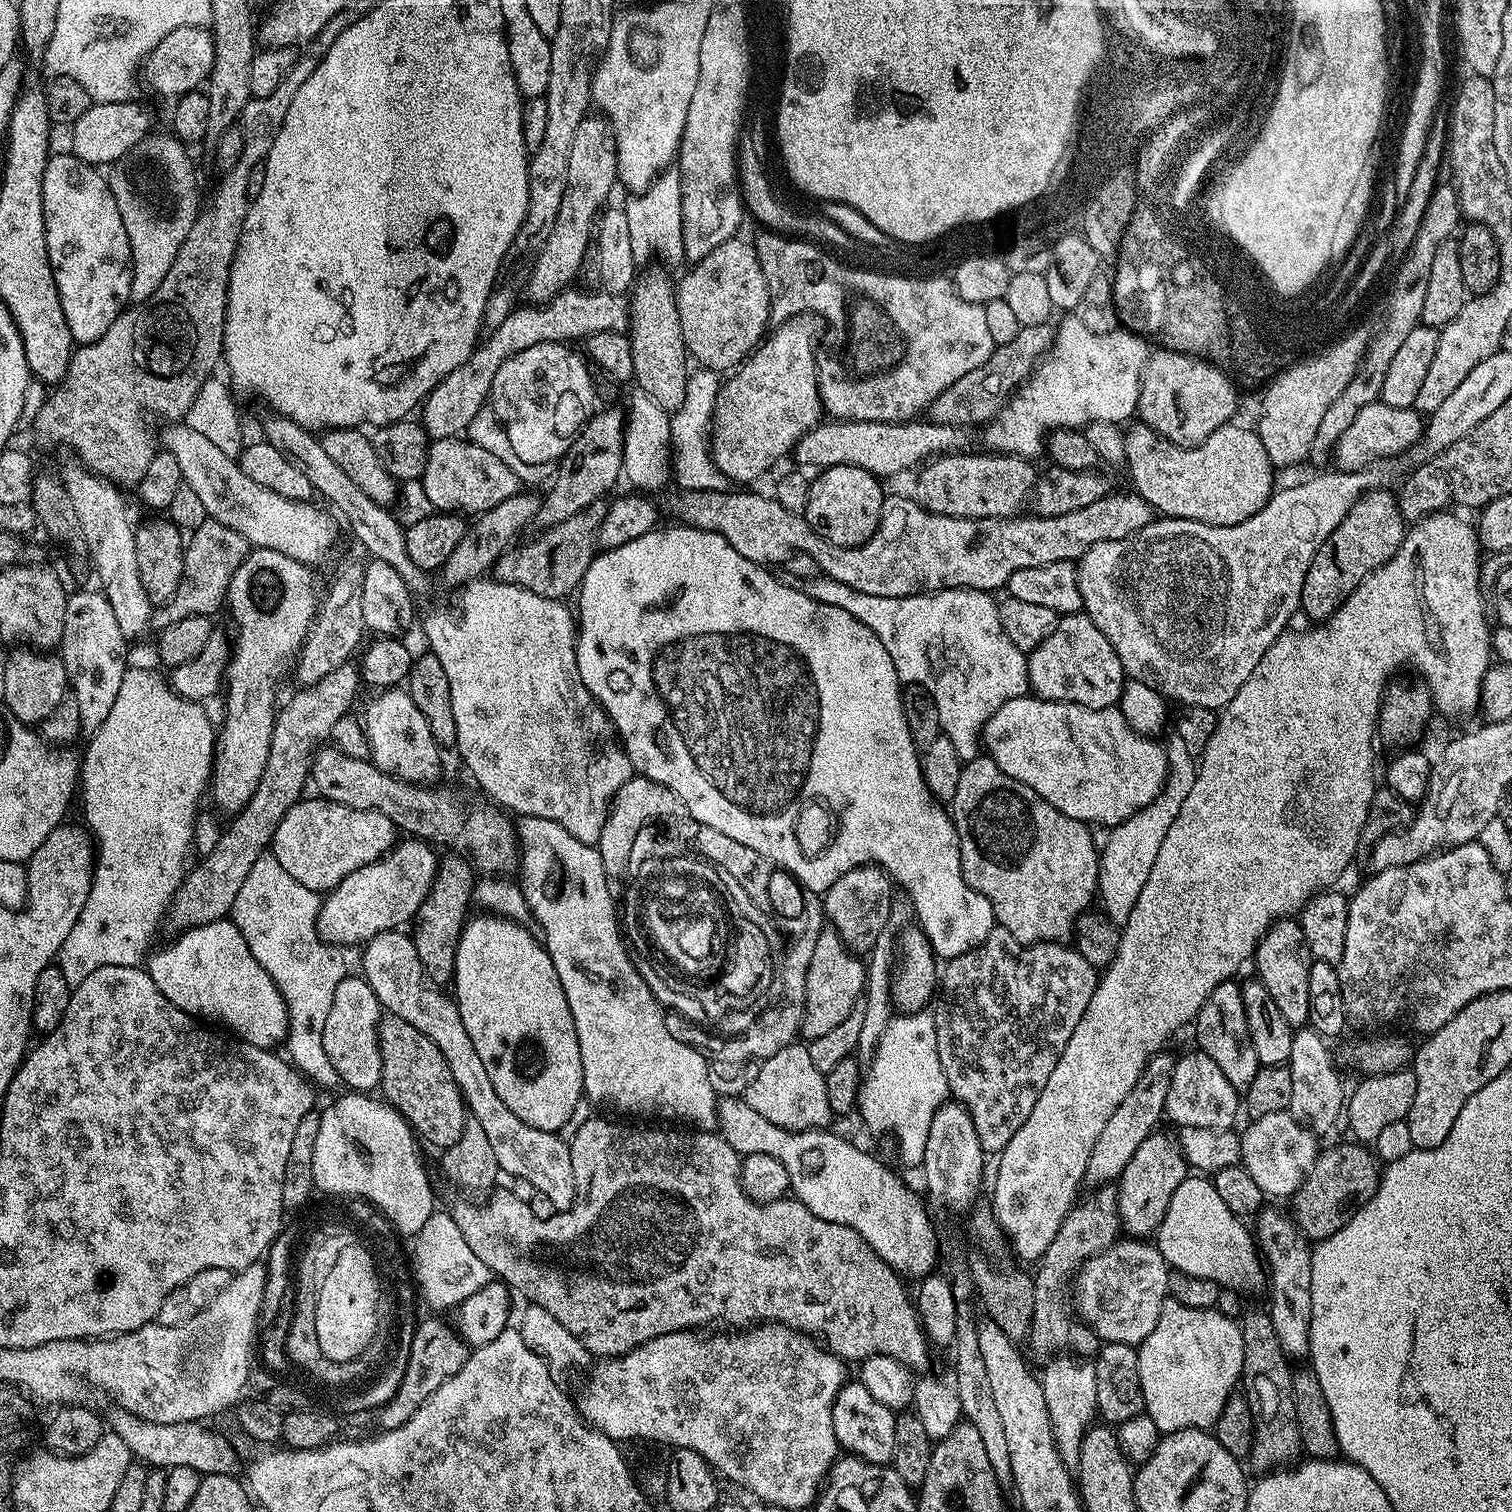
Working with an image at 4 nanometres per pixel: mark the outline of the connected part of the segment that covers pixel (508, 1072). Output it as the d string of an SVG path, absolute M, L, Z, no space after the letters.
M499 914L474 915L465 923L463 935L457 942L454 999L456 1008L462 1014L462 1022L466 1026L466 1034L470 1034L470 1042L474 1042L474 1050L478 1050L478 1058L482 1058L482 1066L486 1066L486 1074L490 1074L490 1082L494 1082L494 1090L498 1090L498 1098L510 1106L526 1122L526 1126L534 1126L538 1130L559 1133L562 1126L574 1114L577 1099L584 1096L584 1075L582 1074L582 1054L578 1046L578 1034L574 1026L574 1018L570 1014L570 1002L566 1002L566 994L562 990L562 982L558 982L558 970L554 970L554 962L548 949L539 939L536 940L524 929L523 923L507 919Z

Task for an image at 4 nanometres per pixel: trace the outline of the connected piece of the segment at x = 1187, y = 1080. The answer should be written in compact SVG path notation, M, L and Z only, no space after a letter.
M1193 1050L1175 1061L1164 1111L1167 1119L1172 1119L1180 1128L1202 1126L1231 1129L1236 1115L1242 1112L1242 1096L1234 1086L1230 1086L1230 1082L1226 1082L1226 1074L1218 1070L1214 1058L1210 1058L1205 1052Z

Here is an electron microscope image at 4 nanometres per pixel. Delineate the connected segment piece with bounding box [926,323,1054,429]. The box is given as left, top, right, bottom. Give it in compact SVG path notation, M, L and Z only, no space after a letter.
M1051 323L1021 327L1020 333L1011 342L993 347L990 358L982 366L962 374L954 386L946 386L938 398L926 410L927 419L934 424L945 424L951 428L967 429L968 424L983 426L1000 412L1009 396L1027 380L1032 369L1044 353L1052 346L1054 328Z

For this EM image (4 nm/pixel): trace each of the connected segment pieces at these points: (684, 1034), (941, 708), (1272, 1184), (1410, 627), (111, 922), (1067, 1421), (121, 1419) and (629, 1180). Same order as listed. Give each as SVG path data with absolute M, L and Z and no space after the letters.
M796 962L791 967L783 967L781 975L784 982L784 1000L788 1004L782 1005L781 1008L765 1007L764 1011L756 1017L756 1021L735 1038L725 1038L707 1028L701 1028L699 1024L693 1024L691 1020L680 1014L665 1015L666 1030L670 1030L670 1034L674 1034L678 1042L686 1042L686 1046L696 1048L708 1058L755 1060L778 1054L778 1050L782 1050L800 1036L800 1027L804 1017L807 970L808 965L804 962Z
M823 574L805 579L802 590L807 596L854 614L878 634L901 685L917 684L934 698L941 733L954 742L962 762L981 755L984 727L998 706L1029 695L1026 653L1010 642L1000 621L997 601L992 601L987 592L947 588L921 596L886 598L862 594Z
M1291 1111L1266 1114L1266 1118L1252 1120L1249 1125L1245 1132L1239 1133L1240 1164L1250 1174L1250 1178L1258 1182L1265 1197L1291 1197L1314 1166L1318 1155L1317 1133L1313 1132L1307 1124L1300 1123Z
M1445 510L1442 512L1432 512L1428 516L1423 516L1421 520L1415 521L1405 531L1404 541L1402 546L1398 546L1398 550L1394 554L1394 558L1390 558L1380 568L1375 568L1370 575L1368 575L1362 583L1360 583L1345 600L1340 603L1333 616L1328 617L1327 620L1317 623L1312 626L1309 632L1292 632L1293 630L1285 631L1284 635L1272 643L1270 650L1266 650L1266 654L1262 654L1262 658L1258 662L1258 666L1254 666L1254 674L1250 674L1250 678L1246 682L1242 682L1242 686L1238 690L1238 694L1234 694L1234 698L1231 702L1222 709L1217 715L1216 725L1214 726L1214 732L1210 735L1209 741L1206 742L1205 750L1198 757L1198 767L1196 769L1196 781L1194 786L1190 786L1190 794L1186 794L1186 802L1182 802L1182 810L1178 810L1178 818L1174 818L1174 822L1170 822L1170 830L1166 830L1166 838L1162 838L1162 846L1158 846L1158 858L1154 858L1154 866L1150 870L1150 878L1146 878L1146 886L1142 886L1142 894L1138 894L1138 902L1134 902L1134 910L1130 910L1130 918L1119 929L1120 941L1116 948L1116 956L1113 958L1107 967L1103 969L1102 975L1099 977L1094 994L1090 998L1090 1006L1086 1006L1086 1014L1082 1014L1082 1022L1078 1022L1078 1026L1074 1026L1074 1034L1070 1038L1070 1042L1066 1046L1066 1050L1062 1050L1062 1054L1058 1058L1058 1066L1054 1066L1054 1074L1050 1074L1050 1078L1046 1078L1046 1086L1042 1086L1042 1094L1038 1098L1038 1102L1034 1102L1034 1110L1030 1110L1030 1118L1026 1118L1026 1122L1022 1122L1022 1126L1014 1134L1014 1138L1010 1138L1010 1142L1005 1146L1003 1152L999 1153L998 1160L1000 1165L996 1168L996 1181L992 1184L992 1201L990 1201L990 1207L992 1213L995 1214L997 1222L1000 1224L1000 1228L1004 1231L1004 1235L1007 1236L1009 1245L1017 1257L1021 1256L1024 1260L1032 1260L1032 1262L1039 1261L1040 1255L1046 1250L1046 1246L1050 1246L1050 1242L1054 1242L1054 1234L1058 1234L1058 1230L1062 1226L1062 1222L1068 1217L1068 1212L1071 1210L1074 1201L1077 1199L1078 1193L1076 1193L1076 1187L1081 1187L1084 1184L1084 1171L1086 1166L1090 1162L1090 1150L1094 1150L1094 1142L1098 1142L1098 1134L1102 1134L1102 1130L1106 1126L1106 1121L1110 1119L1110 1114L1114 1114L1114 1110L1118 1110L1118 1102L1122 1102L1122 1098L1126 1098L1126 1094L1130 1094L1130 1090L1134 1086L1134 1082L1138 1082L1138 1078L1142 1074L1142 1070L1147 1066L1148 1060L1156 1053L1159 1053L1164 1043L1179 1030L1183 1024L1191 1025L1196 1019L1196 1015L1199 1014L1200 1008L1206 1002L1206 998L1210 998L1210 994L1214 990L1214 986L1218 986L1222 982L1233 979L1237 974L1236 971L1243 966L1244 963L1249 963L1250 957L1255 953L1256 944L1262 939L1265 932L1268 931L1268 927L1271 924L1276 923L1277 920L1285 918L1292 918L1299 913L1304 904L1317 892L1322 892L1333 887L1332 884L1344 871L1348 868L1348 863L1356 856L1356 848L1361 847L1360 835L1364 829L1364 823L1366 822L1366 814L1370 810L1370 802L1374 798L1378 787L1378 781L1372 777L1372 767L1375 766L1376 760L1372 757L1372 740L1377 739L1378 736L1378 721L1380 718L1380 699L1384 696L1384 687L1388 684L1389 680L1393 676L1397 675L1401 671L1400 668L1403 664L1416 664L1415 671L1418 673L1419 679L1423 680L1426 687L1430 690L1432 695L1432 703L1435 711L1440 712L1444 716L1468 716L1473 711L1474 713L1480 706L1480 691L1482 690L1482 682L1484 681L1484 675L1487 674L1490 665L1493 663L1494 657L1492 653L1492 631L1493 629L1488 626L1488 620L1484 617L1484 608L1486 612L1486 598L1479 590L1479 570L1482 561L1482 549L1480 546L1480 537L1477 529L1472 528L1464 520L1459 520L1455 516L1455 511Z
M136 666L129 667L128 671L124 673L122 678L122 686L118 689L118 695L114 698L114 707L111 708L110 714L106 714L106 722L102 722L102 726L98 726L96 732L91 733L90 739L92 740L88 744L88 749L85 750L84 756L82 752L82 765L80 767L80 784L82 787L82 796L84 792L84 816L88 821L86 821L87 827L90 829L91 835L94 837L94 844L98 851L94 856L94 871L92 874L92 885L90 886L90 894L86 898L86 906L82 906L82 914L78 914L78 922L74 922L74 930L69 932L64 932L62 939L60 940L60 954L58 957L58 966L62 970L62 974L66 974L66 982L70 985L81 984L87 976L94 974L94 970L98 970L102 966L130 966L131 968L137 967L145 959L146 953L149 951L148 942L152 938L152 934L155 932L156 927L159 926L160 920L165 919L168 907L172 905L172 899L176 897L176 892L180 889L181 884L184 882L184 877L189 871L190 863L188 864L188 851L191 853L193 851L193 832L195 830L195 824L198 817L198 813L201 811L200 799L205 799L206 789L210 784L210 777L212 774L212 762L214 759L214 753L216 750L216 742L218 739L217 733L214 731L214 724L212 728L212 720L210 717L204 713L205 705L200 702L193 702L190 700L183 700L182 697L177 695L171 688L169 681L164 680L156 672L151 672L148 668L136 668Z
M1056 1354L1047 1361L1048 1364L1040 1376L1040 1384L1046 1394L1046 1410L1050 1414L1052 1433L1058 1454L1070 1470L1080 1463L1080 1443L1088 1433L1090 1425L1097 1419L1098 1386L1094 1378L1095 1363L1072 1354Z
M116 1410L113 1411L112 1416L112 1424L110 1420L110 1428L111 1431L116 1435L118 1438L122 1438L122 1442L126 1442L126 1446L131 1450L133 1457L137 1461L143 1462L145 1465L151 1466L153 1469L156 1470L169 1470L174 1467L193 1467L194 1470L200 1472L201 1474L211 1474L214 1472L226 1472L231 1473L233 1471L232 1467L236 1464L236 1452L234 1449L232 1449L232 1444L230 1441L227 1440L224 1436L219 1436L216 1432L211 1432L210 1429L204 1428L208 1427L205 1426L203 1423L200 1422L189 1422L187 1424L155 1424L154 1422L150 1422L149 1420L139 1420L138 1417L130 1414L129 1412L123 1411L123 1410Z
M596 1115L582 1122L582 1126L578 1126L574 1138L570 1141L576 1197L570 1207L557 1211L556 1215L548 1220L534 1215L531 1203L516 1200L510 1190L493 1191L481 1208L475 1208L472 1204L456 1204L450 1208L450 1215L454 1218L458 1230L462 1230L462 1238L466 1238L470 1250L474 1250L478 1258L482 1258L493 1277L501 1276L505 1280L501 1281L509 1289L517 1293L520 1291L528 1304L537 1304L542 1306L542 1310L554 1314L554 1318L558 1318L558 1322L562 1322L562 1326L566 1326L566 1330L570 1330L570 1334L574 1334L574 1338L582 1342L584 1349L596 1358L624 1356L647 1340L656 1339L657 1336L685 1330L700 1330L703 1324L721 1320L724 1324L732 1324L728 1326L756 1326L761 1322L785 1324L786 1327L803 1332L806 1336L819 1338L823 1347L845 1362L862 1362L867 1356L889 1356L902 1362L909 1370L927 1366L930 1342L920 1327L920 1317L916 1314L916 1305L910 1299L910 1292L904 1289L905 1281L899 1272L895 1272L864 1241L862 1234L858 1234L850 1226L818 1218L818 1214L811 1212L795 1198L775 1200L769 1204L759 1204L751 1200L740 1184L740 1153L715 1131L675 1132L672 1129L675 1127L672 1126L656 1127L660 1128L627 1128L624 1124L615 1124L612 1120L603 1120Z

